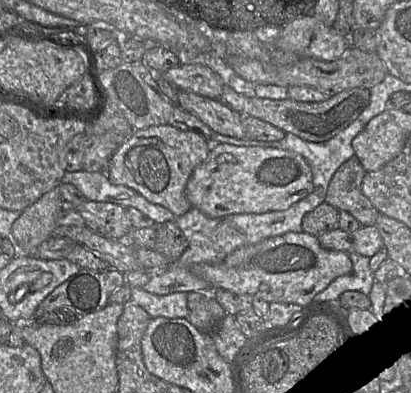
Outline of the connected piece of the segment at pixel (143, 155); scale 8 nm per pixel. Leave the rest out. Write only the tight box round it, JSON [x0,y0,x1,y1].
[107,124,210,217]

